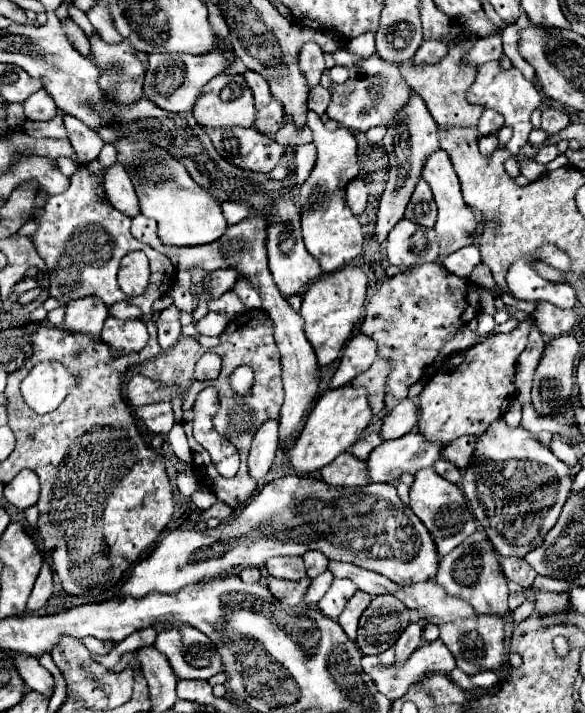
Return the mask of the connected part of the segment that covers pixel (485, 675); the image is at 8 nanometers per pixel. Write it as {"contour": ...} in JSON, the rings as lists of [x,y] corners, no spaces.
{"contour":[[[482,671],[478,675],[472,675],[470,679],[474,683],[474,689],[482,689],[482,691],[492,689],[496,685],[496,681],[498,681],[498,677],[496,677],[494,671]]]}

